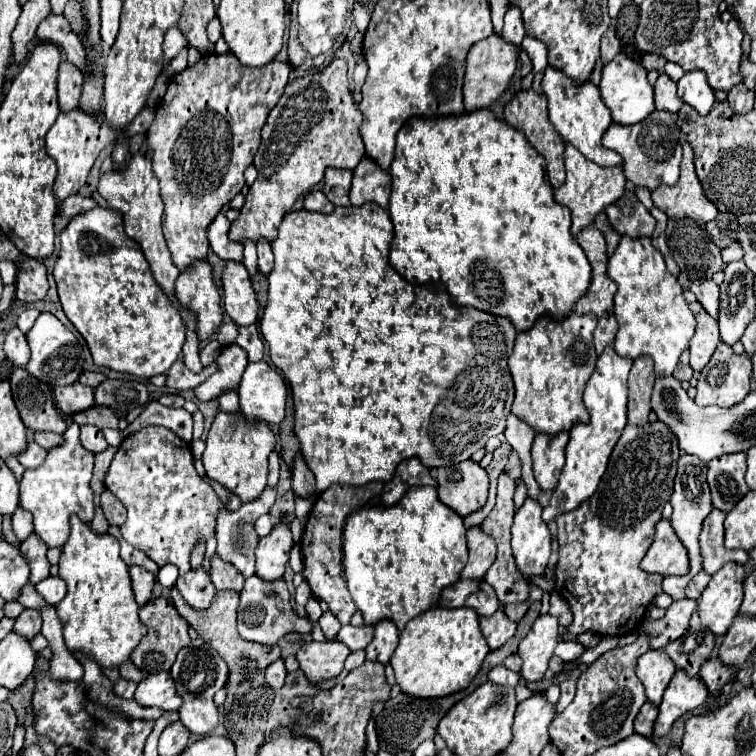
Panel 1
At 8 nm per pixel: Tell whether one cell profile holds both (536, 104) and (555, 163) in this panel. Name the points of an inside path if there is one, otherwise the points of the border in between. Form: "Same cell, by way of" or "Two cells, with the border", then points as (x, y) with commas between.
Same cell, by way of (537, 134)

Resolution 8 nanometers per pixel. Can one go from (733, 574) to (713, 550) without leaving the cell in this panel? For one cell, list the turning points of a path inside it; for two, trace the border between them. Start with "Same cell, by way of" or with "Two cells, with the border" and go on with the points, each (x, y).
Two cells, with the border (712, 576), (715, 573), (718, 573), (727, 563), (735, 562), (744, 565)

